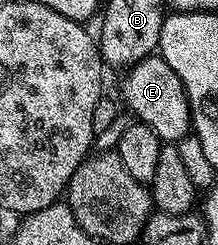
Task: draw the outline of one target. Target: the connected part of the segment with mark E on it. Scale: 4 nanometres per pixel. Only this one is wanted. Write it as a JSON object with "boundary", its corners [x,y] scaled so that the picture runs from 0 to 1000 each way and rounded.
{"boundary":[[[725,220],[674,229],[647,253],[628,253],[606,278],[578,282],[564,327],[564,408],[578,453],[633,502],[683,514],[683,531],[702,531],[702,547],[720,547],[729,567],[752,580],[817,580],[881,535],[876,518],[876,420],[858,412],[858,371],[849,351],[830,351],[830,318],[812,318],[812,302],[794,302],[794,269],[775,269],[775,253],[757,253],[748,233]]]}

